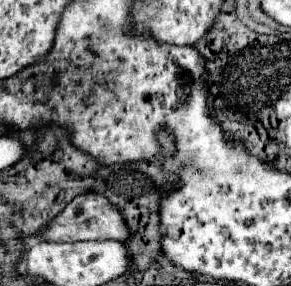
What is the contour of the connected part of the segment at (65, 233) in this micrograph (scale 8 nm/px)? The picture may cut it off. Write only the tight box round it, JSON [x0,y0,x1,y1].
[39,192,127,242]

